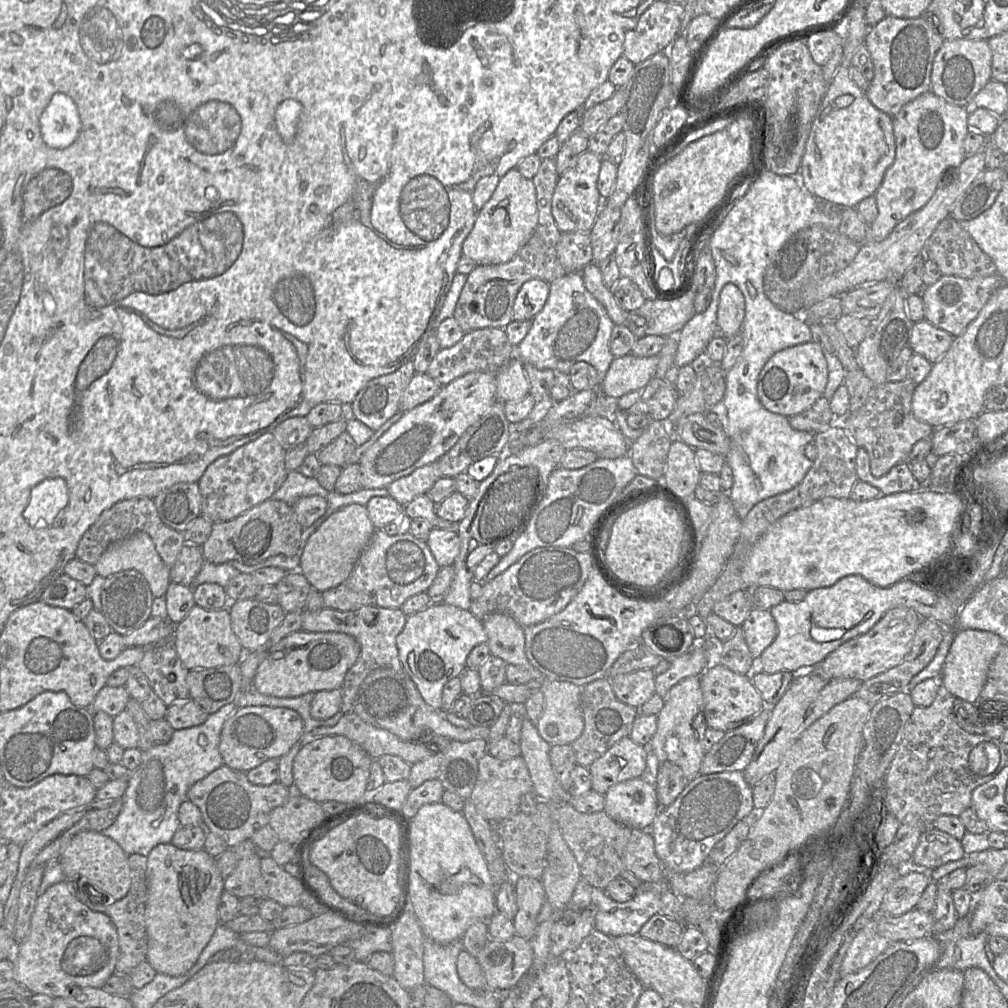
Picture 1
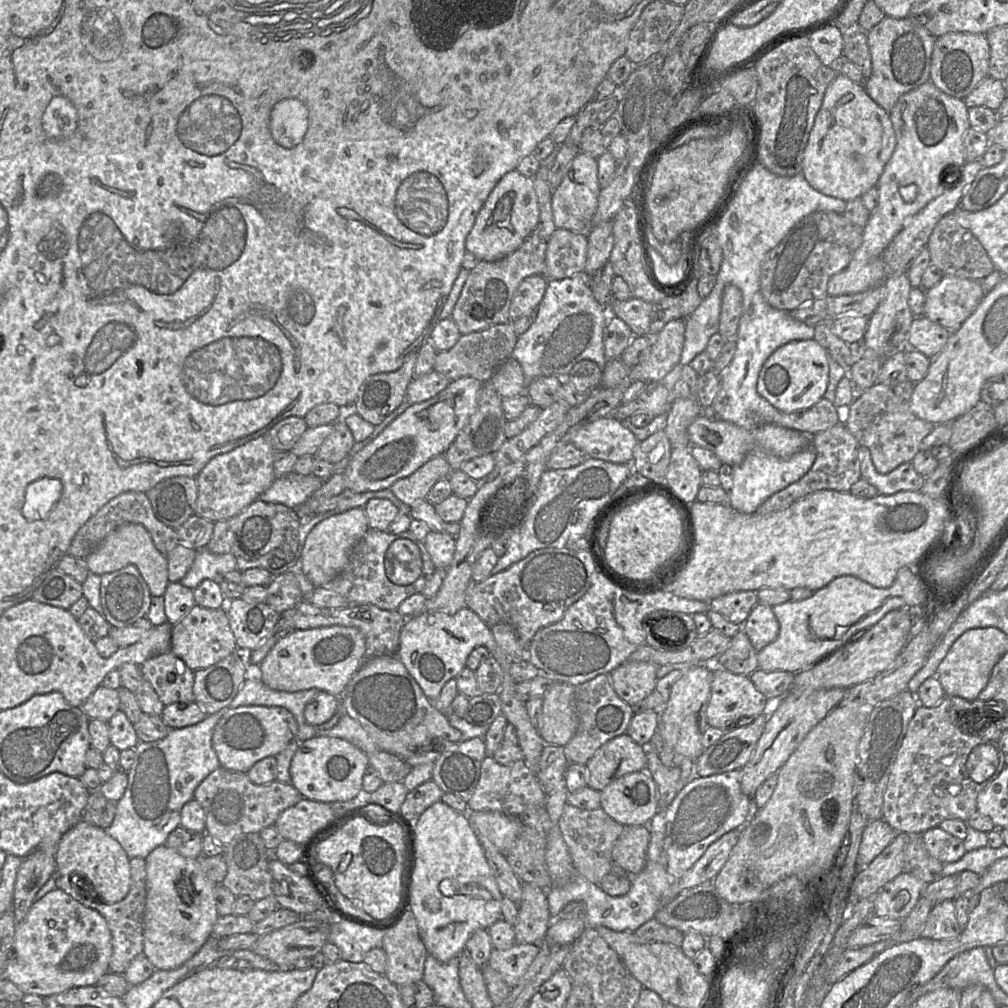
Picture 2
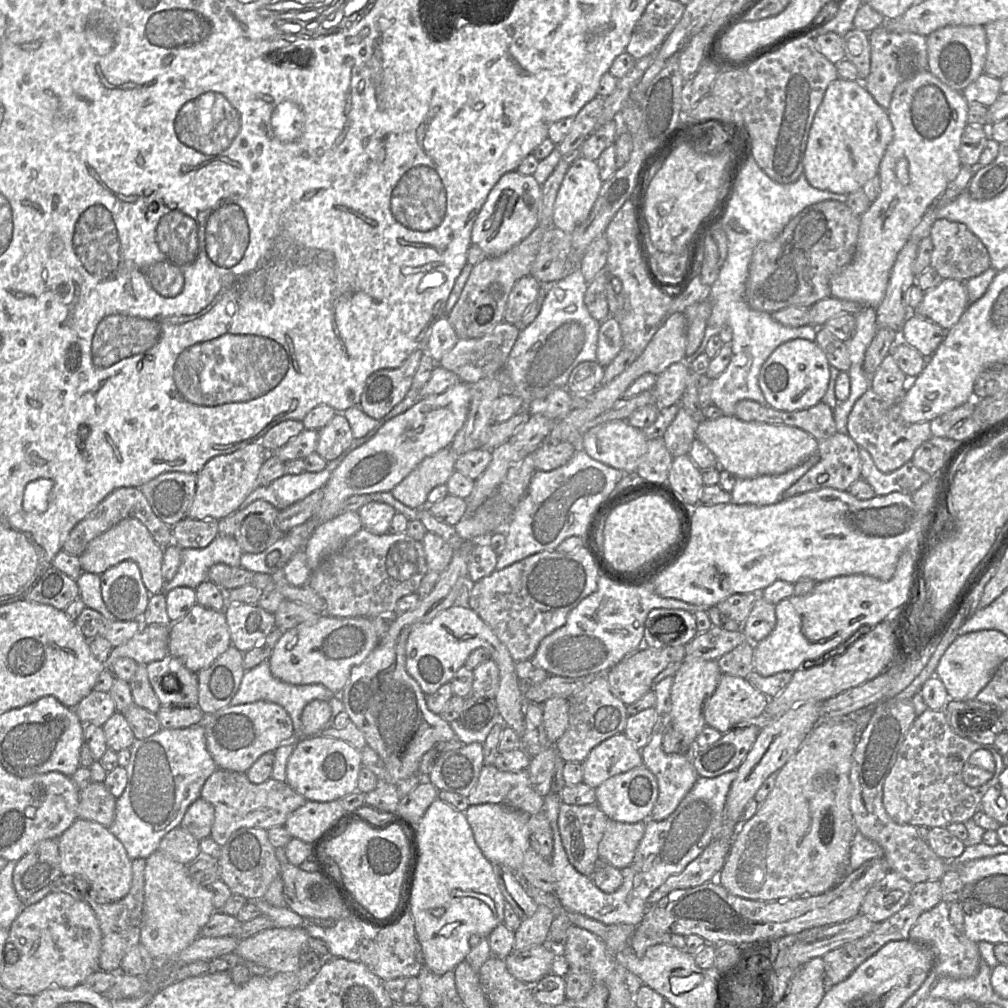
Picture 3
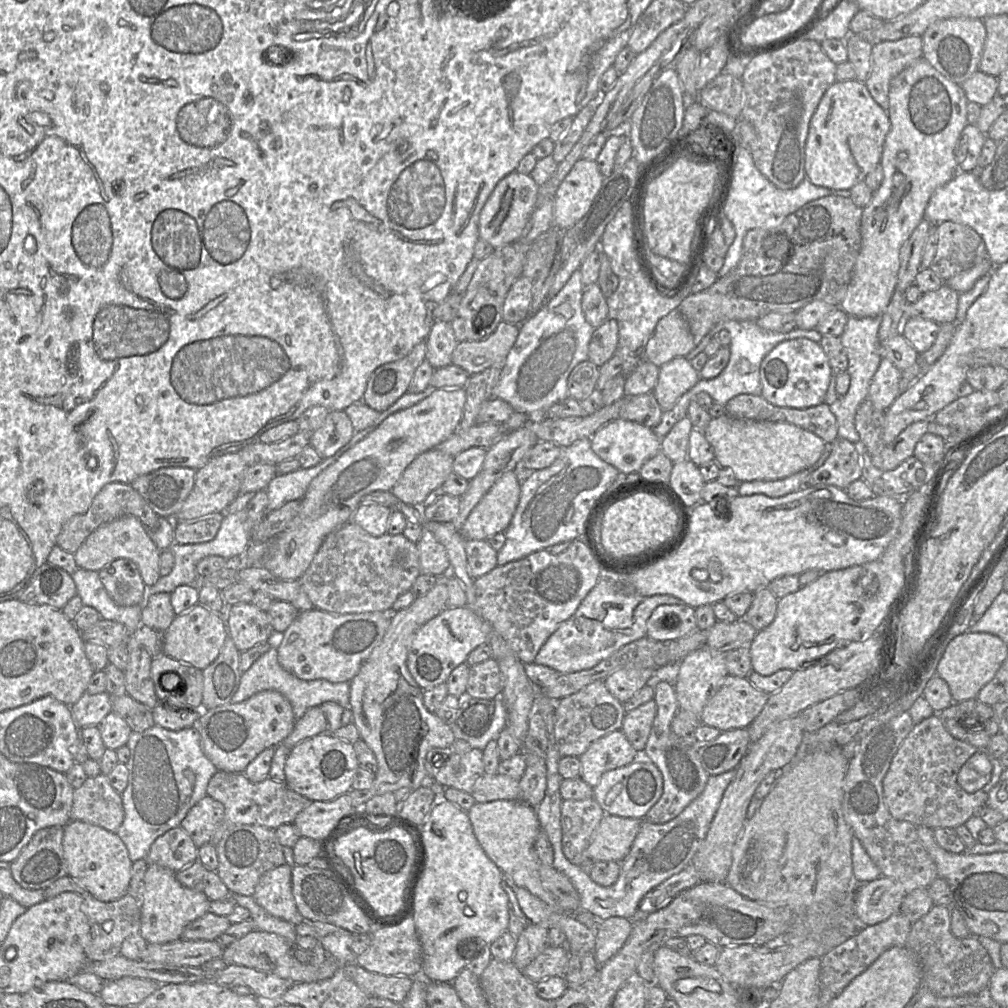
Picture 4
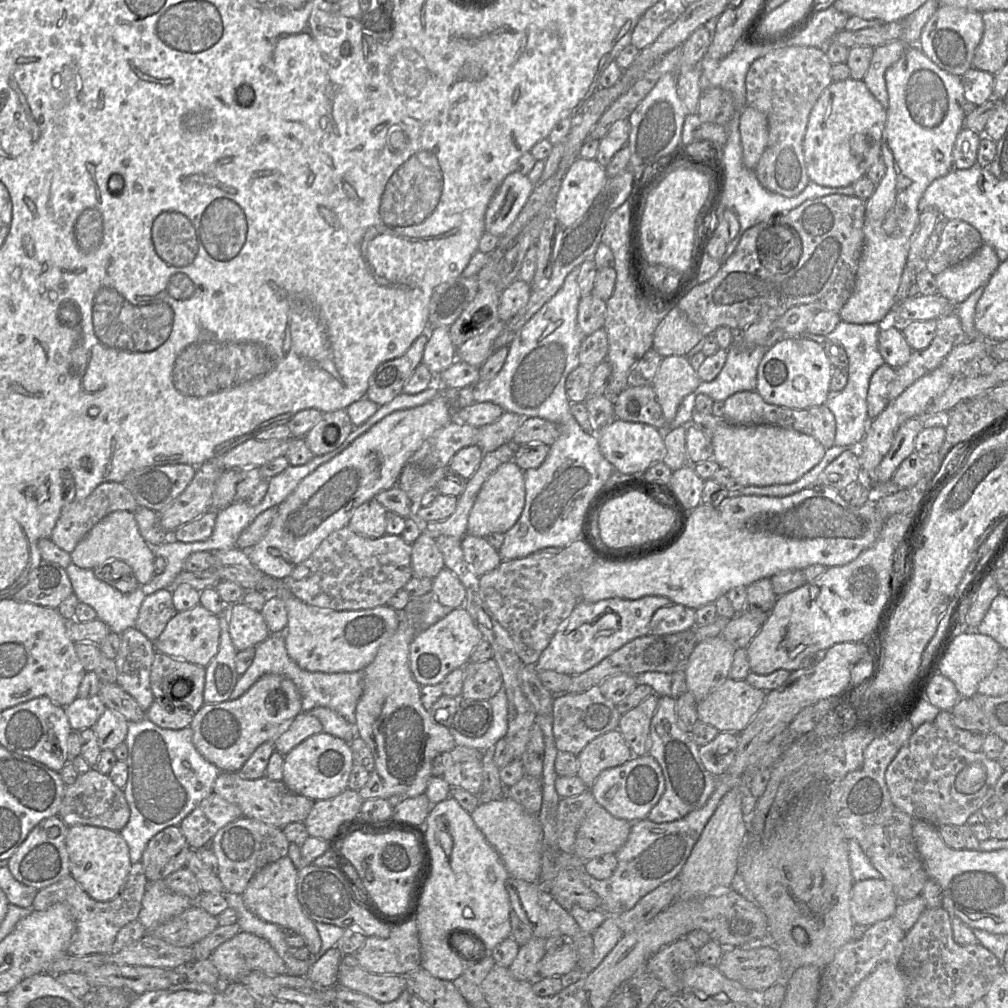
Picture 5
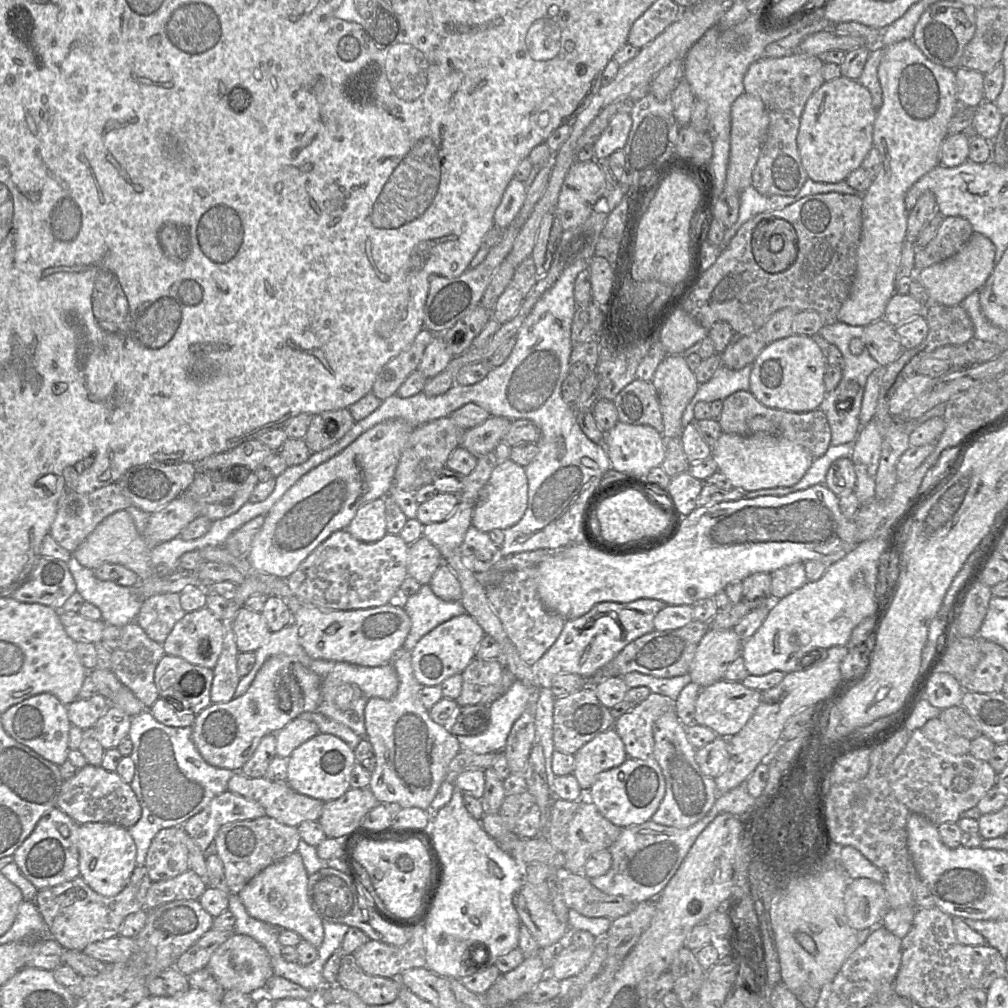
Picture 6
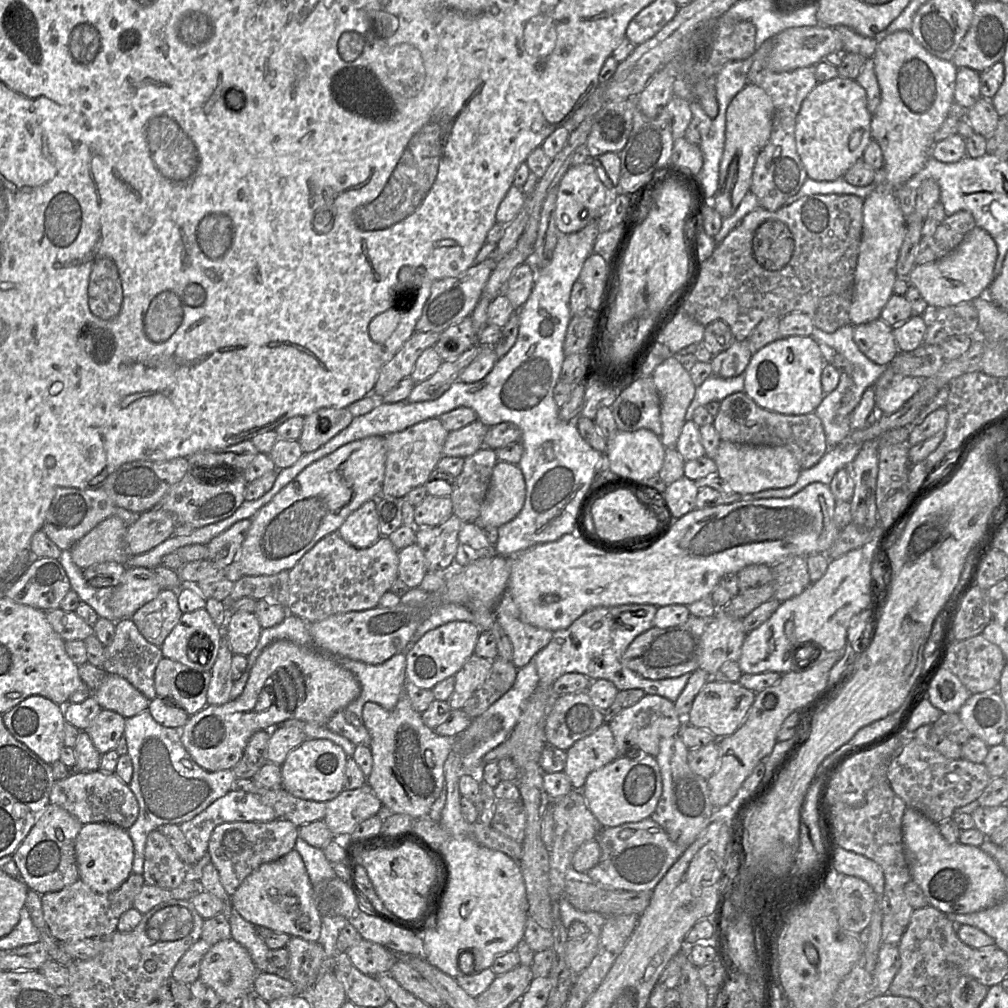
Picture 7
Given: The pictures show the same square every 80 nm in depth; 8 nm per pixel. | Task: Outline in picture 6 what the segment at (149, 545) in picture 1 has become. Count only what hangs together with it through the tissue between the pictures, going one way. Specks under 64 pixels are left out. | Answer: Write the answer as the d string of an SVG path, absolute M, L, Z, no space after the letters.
M119 510L106 517L77 547L72 555L84 567L96 569L103 563L120 564L134 571L140 580L155 572L150 558L150 548L142 534L137 531L132 516L126 510Z

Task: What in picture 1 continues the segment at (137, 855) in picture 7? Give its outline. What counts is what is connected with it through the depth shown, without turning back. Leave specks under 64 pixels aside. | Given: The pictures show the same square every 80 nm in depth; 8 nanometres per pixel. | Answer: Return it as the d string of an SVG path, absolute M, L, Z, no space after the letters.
M234 703L226 704L215 713L209 714L203 724L175 730L168 743L152 745L151 748L142 751L140 764L128 778L128 787L122 797L122 809L114 823L102 833L115 840L128 856L141 854L147 857L158 844L170 843L175 832L181 827L178 811L182 802L186 800L190 787L224 765L219 750L221 731L225 721L236 709Z

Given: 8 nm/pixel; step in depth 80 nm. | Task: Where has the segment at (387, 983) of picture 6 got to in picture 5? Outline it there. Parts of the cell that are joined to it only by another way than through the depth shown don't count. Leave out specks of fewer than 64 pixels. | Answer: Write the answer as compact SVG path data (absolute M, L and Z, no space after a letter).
M343 955L339 965L338 983L363 993L379 1003L396 1000L407 988L405 976L384 976L364 970L355 955Z

